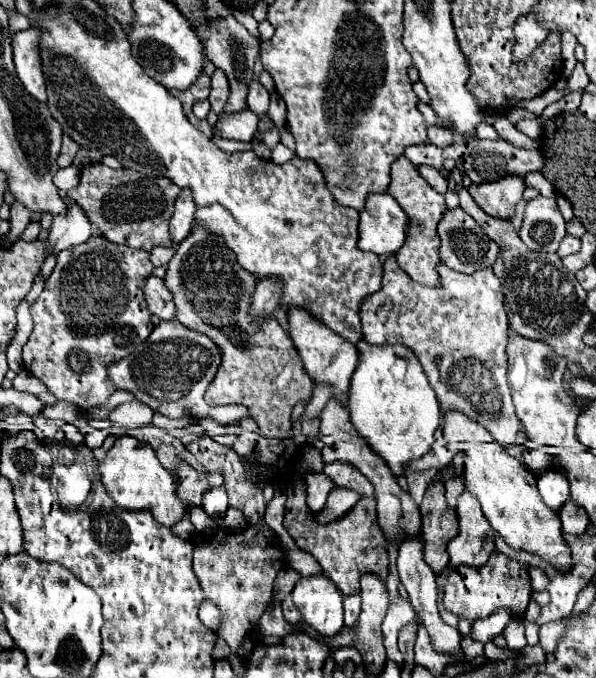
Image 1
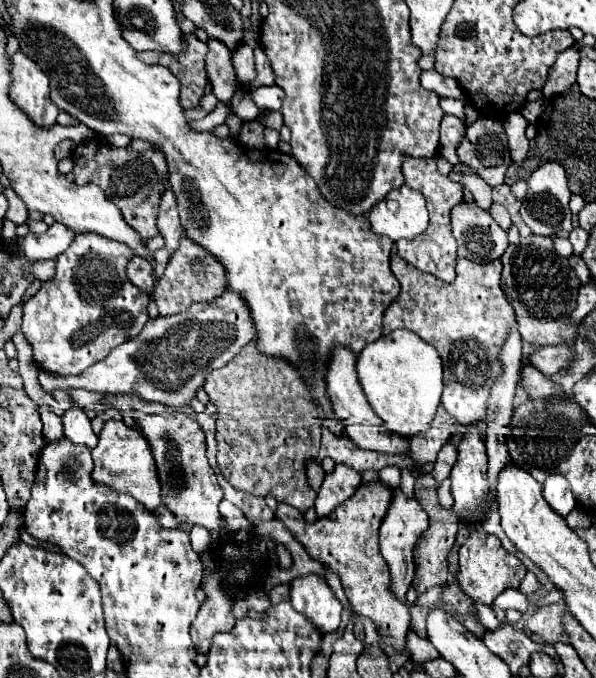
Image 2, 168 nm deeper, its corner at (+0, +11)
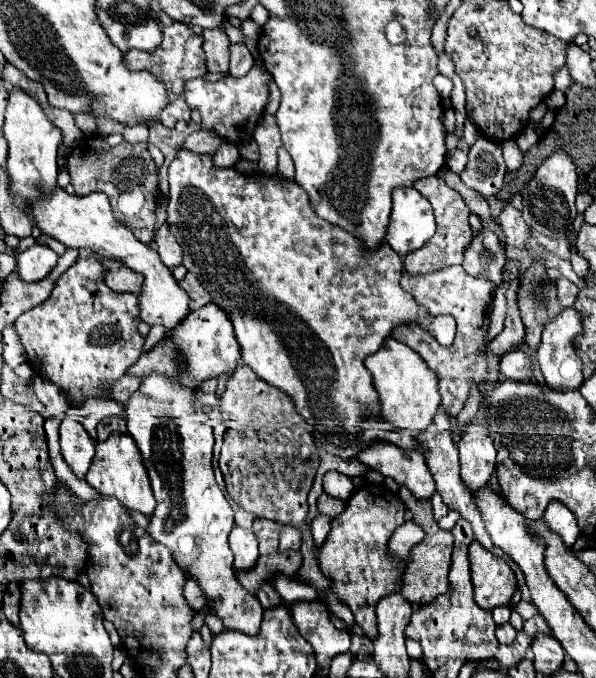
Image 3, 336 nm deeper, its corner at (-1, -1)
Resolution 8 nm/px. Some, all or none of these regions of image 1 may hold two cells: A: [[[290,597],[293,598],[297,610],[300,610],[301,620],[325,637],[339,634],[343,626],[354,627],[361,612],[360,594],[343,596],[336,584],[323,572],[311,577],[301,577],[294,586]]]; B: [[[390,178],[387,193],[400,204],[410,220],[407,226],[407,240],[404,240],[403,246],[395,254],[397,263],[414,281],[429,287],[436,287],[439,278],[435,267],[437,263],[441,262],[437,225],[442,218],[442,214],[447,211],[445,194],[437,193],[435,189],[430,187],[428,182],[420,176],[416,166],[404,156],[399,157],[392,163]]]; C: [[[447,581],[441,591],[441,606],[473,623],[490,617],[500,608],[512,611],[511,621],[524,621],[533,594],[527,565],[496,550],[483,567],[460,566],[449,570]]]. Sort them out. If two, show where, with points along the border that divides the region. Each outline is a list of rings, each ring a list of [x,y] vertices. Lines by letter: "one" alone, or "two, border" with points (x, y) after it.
A: two, border (344, 596), (342, 601), (342, 617), (345, 625)
B: one
C: one

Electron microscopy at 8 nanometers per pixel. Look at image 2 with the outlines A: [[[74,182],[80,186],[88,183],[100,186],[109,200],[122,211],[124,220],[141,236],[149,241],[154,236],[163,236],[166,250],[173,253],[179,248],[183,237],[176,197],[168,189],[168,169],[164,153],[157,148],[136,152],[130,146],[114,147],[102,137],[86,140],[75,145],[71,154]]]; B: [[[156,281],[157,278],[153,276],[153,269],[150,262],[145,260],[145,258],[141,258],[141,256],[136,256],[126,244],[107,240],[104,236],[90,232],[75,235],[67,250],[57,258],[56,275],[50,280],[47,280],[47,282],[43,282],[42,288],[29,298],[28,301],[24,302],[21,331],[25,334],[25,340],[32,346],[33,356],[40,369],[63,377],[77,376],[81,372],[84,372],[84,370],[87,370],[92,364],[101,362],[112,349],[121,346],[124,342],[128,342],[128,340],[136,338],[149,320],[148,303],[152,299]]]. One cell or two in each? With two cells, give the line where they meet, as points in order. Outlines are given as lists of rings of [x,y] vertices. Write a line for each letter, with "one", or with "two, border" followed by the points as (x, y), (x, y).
A: two, border (167, 187), (160, 196), (155, 221), (159, 234)
B: two, border (135, 255), (126, 264), (125, 275), (151, 296)

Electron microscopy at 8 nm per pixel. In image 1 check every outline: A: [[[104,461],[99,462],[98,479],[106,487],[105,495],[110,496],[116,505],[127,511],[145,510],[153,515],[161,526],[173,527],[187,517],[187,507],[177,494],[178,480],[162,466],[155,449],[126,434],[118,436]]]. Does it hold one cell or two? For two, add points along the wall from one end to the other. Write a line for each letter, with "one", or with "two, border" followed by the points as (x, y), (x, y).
A: one

